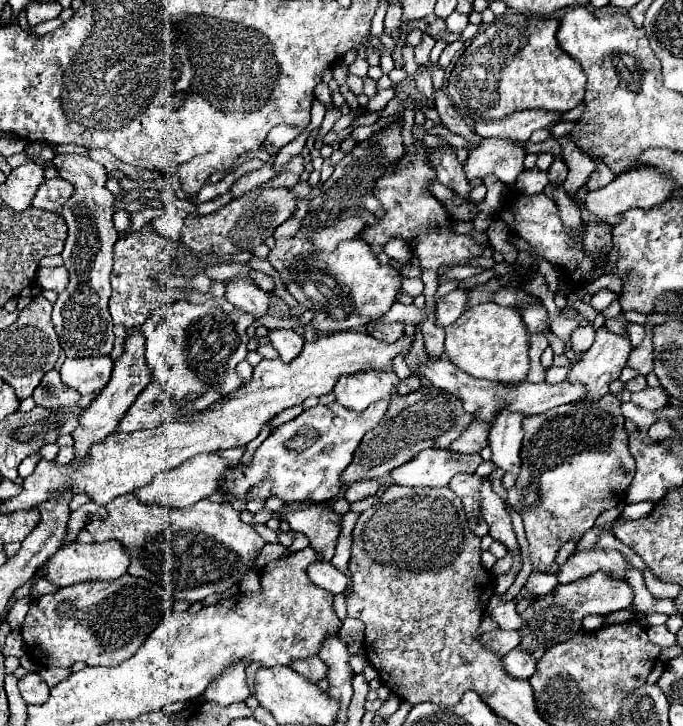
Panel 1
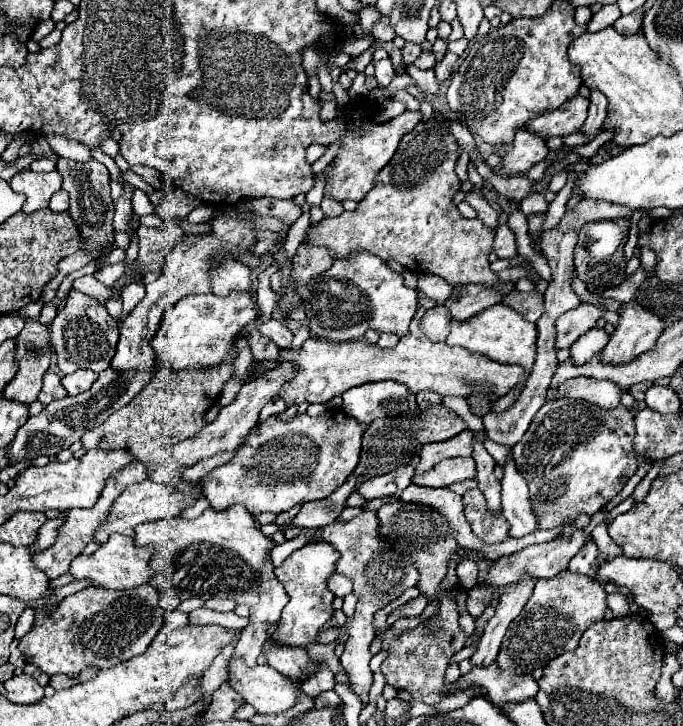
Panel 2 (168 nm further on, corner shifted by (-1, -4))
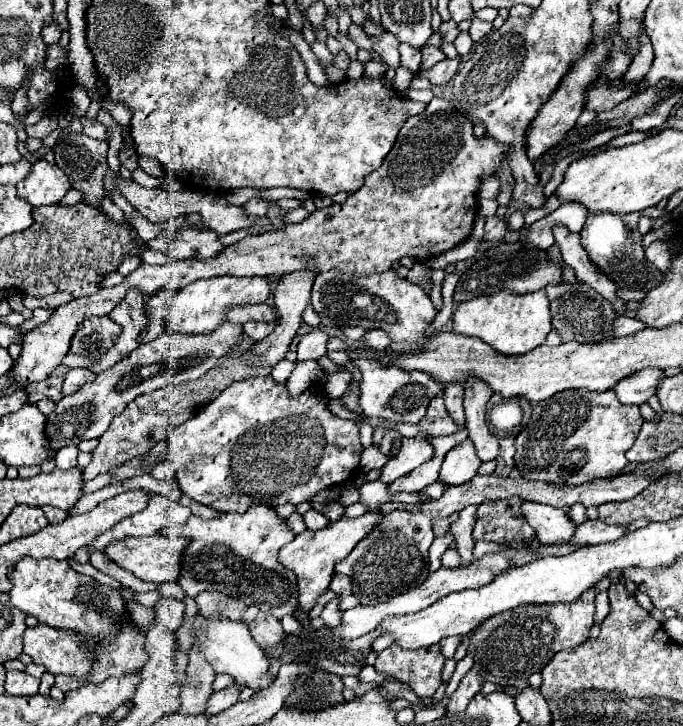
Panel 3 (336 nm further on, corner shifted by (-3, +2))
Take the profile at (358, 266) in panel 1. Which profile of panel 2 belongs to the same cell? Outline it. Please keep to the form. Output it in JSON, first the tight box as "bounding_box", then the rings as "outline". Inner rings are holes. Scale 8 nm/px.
{"bounding_box":[296,250,416,340],"outline":[[[366,250],[352,252],[348,258],[338,258],[332,268],[310,282],[300,284],[296,292],[306,310],[310,334],[322,340],[358,340],[368,328],[404,336],[408,334],[408,324],[416,314],[416,290],[406,288],[404,278],[398,272],[390,270],[382,258]]]}

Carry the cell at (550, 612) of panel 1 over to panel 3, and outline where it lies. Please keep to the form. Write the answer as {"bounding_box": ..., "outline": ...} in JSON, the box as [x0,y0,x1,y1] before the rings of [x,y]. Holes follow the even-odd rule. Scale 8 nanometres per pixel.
{"bounding_box":[468,588,596,680],"outline":[[[590,588],[572,604],[544,604],[544,608],[540,608],[540,604],[524,604],[524,608],[492,616],[472,630],[468,652],[474,654],[476,664],[484,662],[486,672],[502,680],[528,678],[542,672],[556,652],[580,646],[588,640],[588,632],[594,624],[594,596],[596,590]]]}

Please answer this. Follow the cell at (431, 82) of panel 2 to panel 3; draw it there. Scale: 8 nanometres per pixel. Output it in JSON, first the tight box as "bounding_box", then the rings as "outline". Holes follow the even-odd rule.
{"bounding_box":[400,44,420,72],"outline":[[[400,44],[400,58],[402,58],[402,66],[418,72],[420,70],[420,50],[408,46],[408,44]]]}

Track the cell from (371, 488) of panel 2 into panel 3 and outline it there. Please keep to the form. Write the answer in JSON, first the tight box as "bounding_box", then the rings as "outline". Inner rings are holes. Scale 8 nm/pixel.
{"bounding_box":[380,438,434,484],"outline":[[[402,438],[402,448],[398,456],[388,460],[388,464],[382,468],[380,480],[384,484],[392,484],[396,478],[428,462],[432,456],[434,456],[434,446],[430,444],[428,438]]]}

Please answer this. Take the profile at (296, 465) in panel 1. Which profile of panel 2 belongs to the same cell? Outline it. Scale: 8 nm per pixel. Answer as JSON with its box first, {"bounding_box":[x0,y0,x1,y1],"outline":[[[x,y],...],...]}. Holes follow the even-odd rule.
{"bounding_box":[200,414,364,516],"outline":[[[296,414],[290,422],[270,416],[258,430],[250,430],[246,442],[242,442],[240,450],[250,448],[248,458],[238,450],[228,464],[214,468],[200,480],[202,496],[206,496],[216,510],[242,504],[254,516],[262,512],[278,514],[296,504],[328,498],[354,472],[362,434],[364,426],[344,414],[324,414],[320,418]]]}

